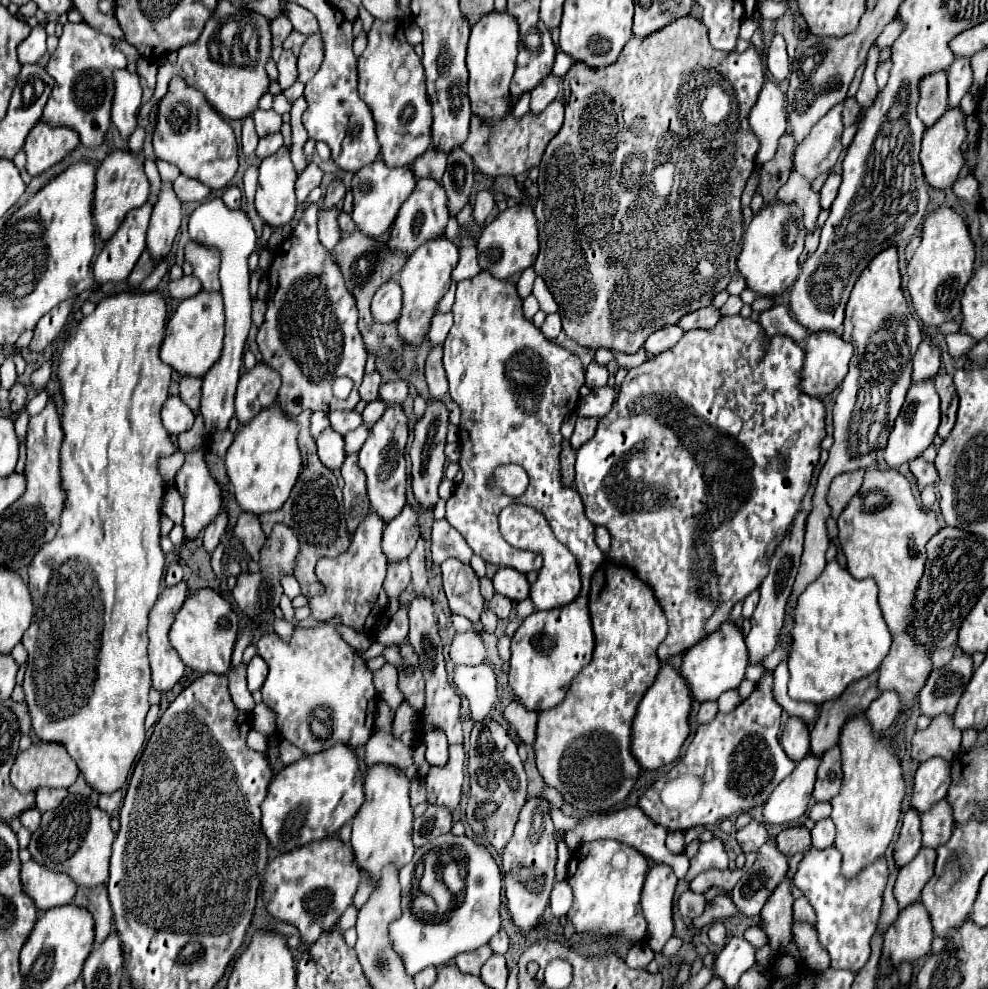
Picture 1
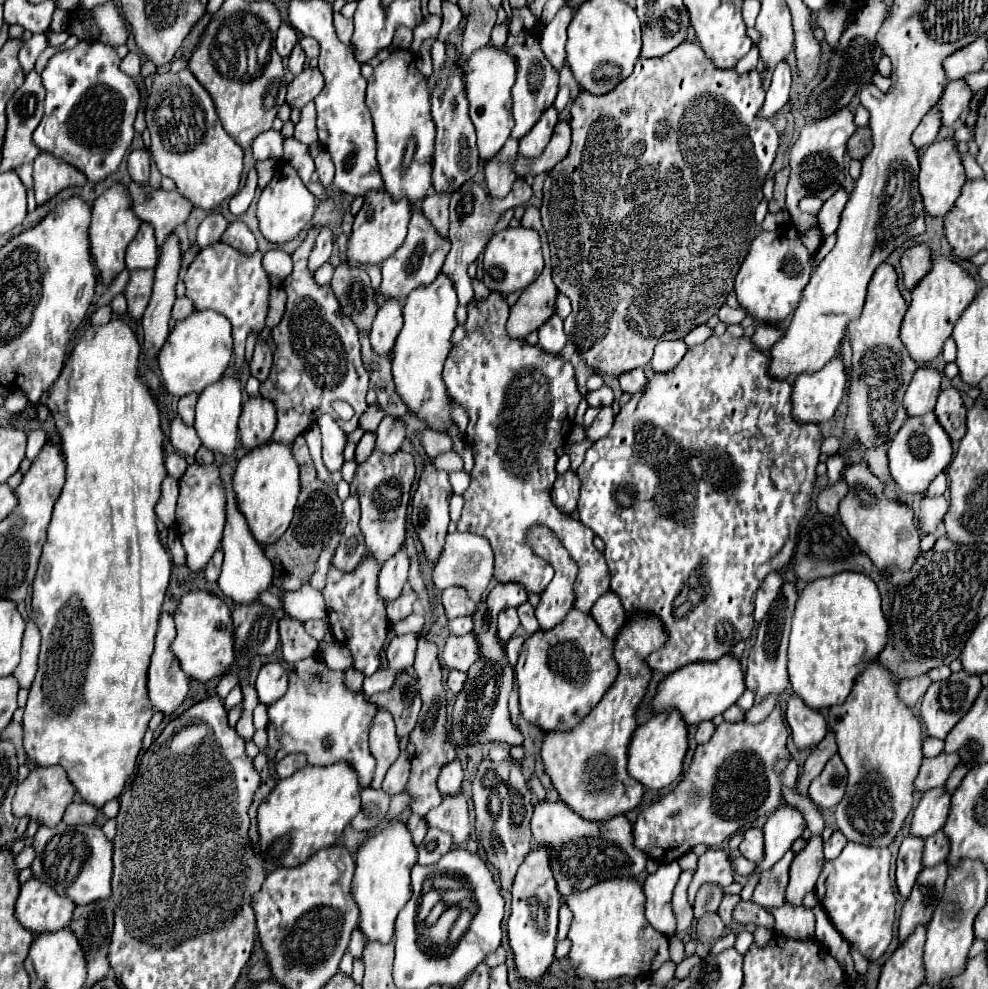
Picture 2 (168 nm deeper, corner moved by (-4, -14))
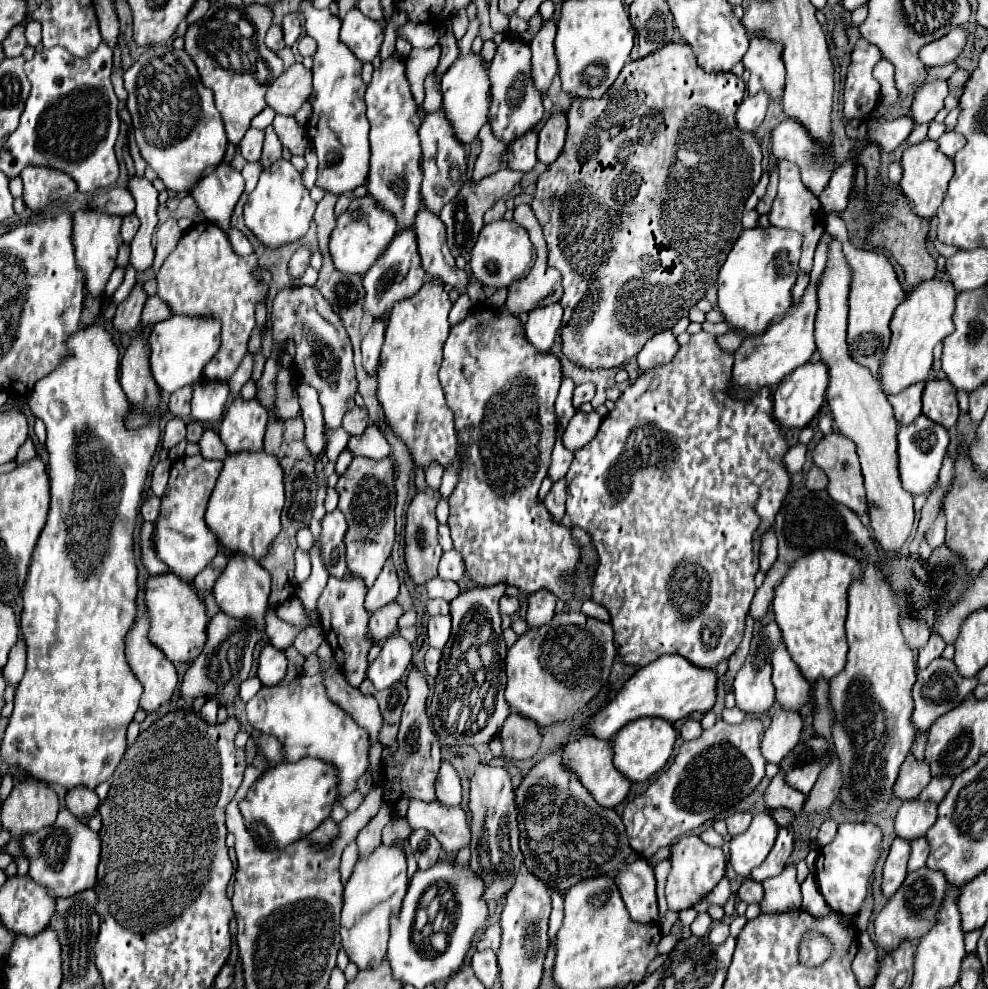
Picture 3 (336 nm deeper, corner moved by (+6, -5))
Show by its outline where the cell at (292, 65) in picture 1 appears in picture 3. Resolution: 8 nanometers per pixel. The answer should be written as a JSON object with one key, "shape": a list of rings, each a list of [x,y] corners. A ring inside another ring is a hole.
{"shape":[[[287,14],[283,18],[283,34],[285,34],[287,46],[293,46],[299,40],[299,36],[301,36],[301,20],[299,20],[299,14]]]}

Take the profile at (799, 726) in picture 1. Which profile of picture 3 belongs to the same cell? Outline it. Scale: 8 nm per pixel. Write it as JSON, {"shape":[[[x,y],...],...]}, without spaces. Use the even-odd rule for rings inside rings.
{"shape":[[[783,642],[771,654],[773,664],[773,684],[777,690],[777,704],[785,710],[799,710],[803,704],[809,702],[811,684],[803,678],[797,670],[797,664],[791,660]]]}

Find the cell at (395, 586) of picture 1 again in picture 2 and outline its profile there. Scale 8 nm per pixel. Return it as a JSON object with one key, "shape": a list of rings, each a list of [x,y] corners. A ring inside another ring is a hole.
{"shape":[[[407,587],[399,595],[399,599],[393,599],[391,603],[387,603],[387,617],[389,617],[389,621],[397,623],[399,619],[405,619],[407,615],[411,615],[415,601],[417,601],[417,593],[411,587]]]}

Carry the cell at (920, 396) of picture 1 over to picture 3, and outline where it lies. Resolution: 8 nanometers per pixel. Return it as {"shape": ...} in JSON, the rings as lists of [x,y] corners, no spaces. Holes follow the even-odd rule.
{"shape":[[[919,416],[913,426],[901,426],[899,428],[899,470],[901,470],[901,484],[905,486],[905,490],[913,496],[919,496],[919,494],[925,494],[927,490],[931,490],[935,486],[935,482],[939,480],[939,470],[941,470],[941,462],[943,462],[943,456],[947,452],[947,446],[949,446],[949,432],[929,420],[927,416]]]}

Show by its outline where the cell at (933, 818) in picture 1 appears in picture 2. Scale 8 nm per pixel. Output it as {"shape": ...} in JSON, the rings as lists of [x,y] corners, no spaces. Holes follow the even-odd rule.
{"shape":[[[937,831],[935,835],[925,839],[923,867],[935,867],[939,863],[945,863],[947,855],[949,855],[949,839],[943,831]]]}

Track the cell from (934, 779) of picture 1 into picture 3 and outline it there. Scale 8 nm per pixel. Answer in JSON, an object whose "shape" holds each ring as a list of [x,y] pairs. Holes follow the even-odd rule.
{"shape":[[[903,802],[895,816],[895,832],[899,838],[911,842],[927,834],[937,818],[937,804],[933,802]]]}

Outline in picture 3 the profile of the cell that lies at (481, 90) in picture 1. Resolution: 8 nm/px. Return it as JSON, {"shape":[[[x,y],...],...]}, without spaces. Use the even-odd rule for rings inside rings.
{"shape":[[[469,54],[465,58],[457,58],[457,62],[443,74],[439,88],[443,94],[443,112],[451,122],[455,136],[463,144],[471,144],[489,114],[489,78],[485,66],[481,66],[481,56]]]}

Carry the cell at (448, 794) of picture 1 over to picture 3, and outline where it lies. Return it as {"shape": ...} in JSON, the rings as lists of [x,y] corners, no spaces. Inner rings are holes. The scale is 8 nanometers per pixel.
{"shape":[[[413,800],[407,810],[407,822],[411,830],[429,830],[441,842],[445,854],[457,854],[463,846],[469,846],[471,832],[467,816],[459,806],[447,808],[439,806],[437,800]]]}

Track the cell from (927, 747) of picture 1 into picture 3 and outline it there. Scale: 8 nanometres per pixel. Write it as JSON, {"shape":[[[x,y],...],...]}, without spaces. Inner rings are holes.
{"shape":[[[909,754],[909,758],[901,764],[897,782],[893,786],[893,794],[903,802],[915,800],[919,796],[919,792],[929,784],[929,780],[931,780],[929,766],[925,766],[925,762],[917,762]]]}

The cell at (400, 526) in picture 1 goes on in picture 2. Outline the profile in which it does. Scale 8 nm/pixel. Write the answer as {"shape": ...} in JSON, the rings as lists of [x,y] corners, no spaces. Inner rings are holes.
{"shape":[[[401,547],[391,559],[387,559],[381,565],[379,573],[379,593],[385,601],[397,599],[407,583],[407,573],[409,573],[409,555],[407,547]]]}

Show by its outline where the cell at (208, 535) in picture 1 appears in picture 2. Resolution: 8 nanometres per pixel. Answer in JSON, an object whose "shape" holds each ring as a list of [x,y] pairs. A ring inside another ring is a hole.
{"shape":[[[217,549],[215,555],[211,557],[211,561],[205,567],[205,579],[207,581],[217,581],[219,573],[221,573],[221,563],[223,563],[223,551]]]}

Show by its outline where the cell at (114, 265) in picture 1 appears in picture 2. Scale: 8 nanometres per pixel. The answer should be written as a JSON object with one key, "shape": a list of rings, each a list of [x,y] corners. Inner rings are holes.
{"shape":[[[143,223],[135,239],[129,243],[125,253],[127,271],[135,269],[153,269],[157,259],[157,243],[155,243],[155,229],[149,223]]]}

